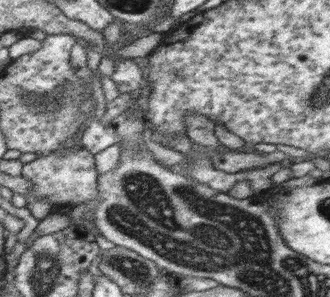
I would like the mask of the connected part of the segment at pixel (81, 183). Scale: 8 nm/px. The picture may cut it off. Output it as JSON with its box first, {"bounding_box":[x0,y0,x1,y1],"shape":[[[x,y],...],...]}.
{"bounding_box":[22,149,97,206],"shape":[[[87,149],[58,150],[23,164],[22,176],[34,184],[34,196],[44,198],[52,206],[71,203],[73,206],[91,201],[97,196],[96,164],[94,154]]]}

